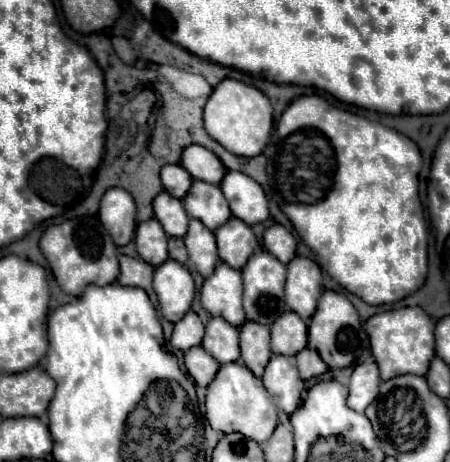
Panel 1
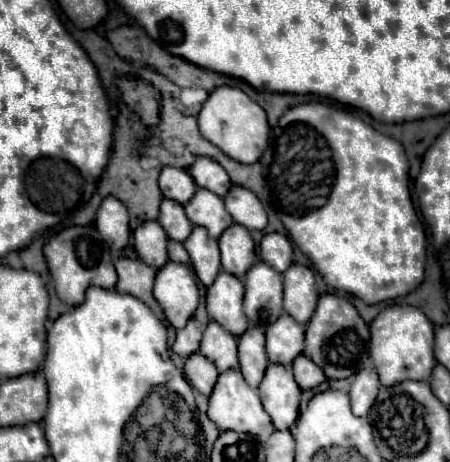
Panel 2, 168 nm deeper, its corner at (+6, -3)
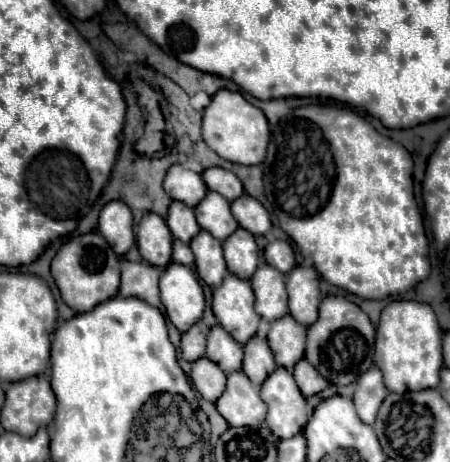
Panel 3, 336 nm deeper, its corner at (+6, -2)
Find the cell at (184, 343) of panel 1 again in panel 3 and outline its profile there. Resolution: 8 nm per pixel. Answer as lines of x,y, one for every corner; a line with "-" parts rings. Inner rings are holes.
198,321
194,327
190,327
190,331
186,331
182,335
182,357
186,361
196,361
200,357
206,355
206,335
208,335
210,327
206,327
202,321

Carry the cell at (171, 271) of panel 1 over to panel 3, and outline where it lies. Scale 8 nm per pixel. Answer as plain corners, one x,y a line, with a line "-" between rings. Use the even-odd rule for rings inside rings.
170,263
160,279
160,299
166,317
180,331
186,333
198,323
206,309
202,285
192,267

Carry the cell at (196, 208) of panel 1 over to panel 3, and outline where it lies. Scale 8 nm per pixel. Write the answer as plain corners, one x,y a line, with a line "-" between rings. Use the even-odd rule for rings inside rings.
208,191
208,195
194,207
194,211
200,227
210,231
210,235
220,241
238,229
238,221
230,213
230,201
214,191

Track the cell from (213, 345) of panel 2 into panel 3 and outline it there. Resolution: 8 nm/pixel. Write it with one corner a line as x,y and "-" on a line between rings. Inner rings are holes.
214,325
208,333
208,347
206,347
206,357
214,363
218,363
218,367
222,367
222,371
230,373
230,371
238,371
242,367
242,345
236,343
220,325

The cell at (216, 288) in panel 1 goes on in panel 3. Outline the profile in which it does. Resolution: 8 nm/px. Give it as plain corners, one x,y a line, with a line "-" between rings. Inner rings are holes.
228,275
222,287
214,291
212,311
218,323
238,341
248,343
260,325
258,313
254,311
254,291
248,281

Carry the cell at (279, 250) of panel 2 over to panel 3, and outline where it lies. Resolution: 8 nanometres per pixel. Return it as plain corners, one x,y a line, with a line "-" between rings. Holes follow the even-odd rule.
280,239
270,241
266,245
266,249
264,249
264,257
272,267
276,267
282,273
290,273
294,269
294,265
296,265
294,251
292,251
288,241
280,241

